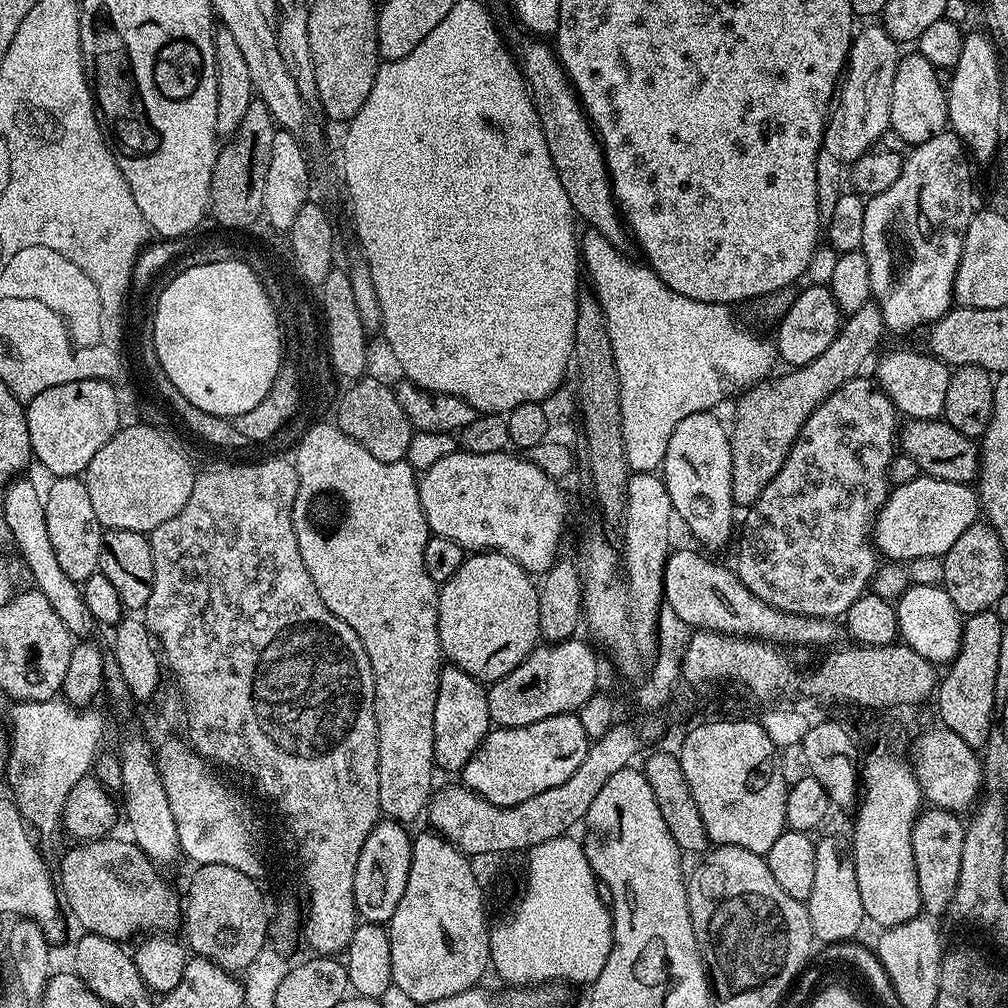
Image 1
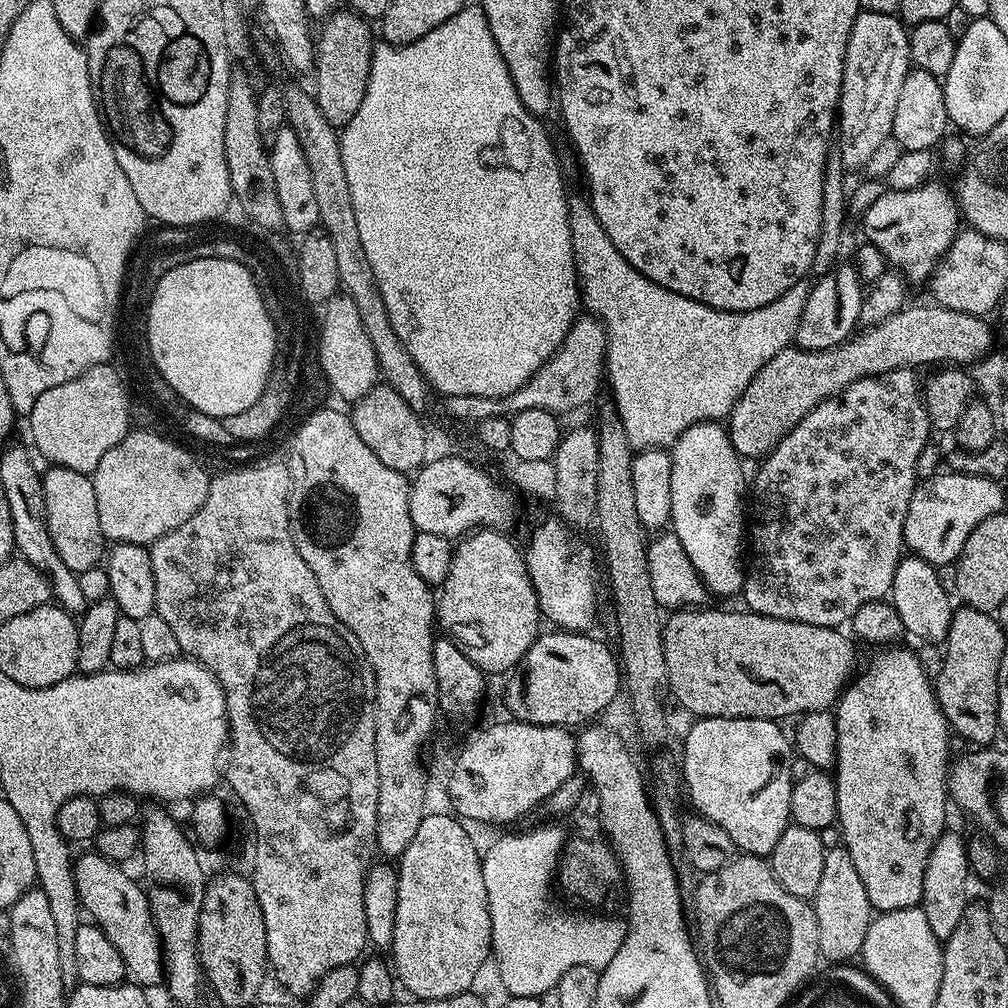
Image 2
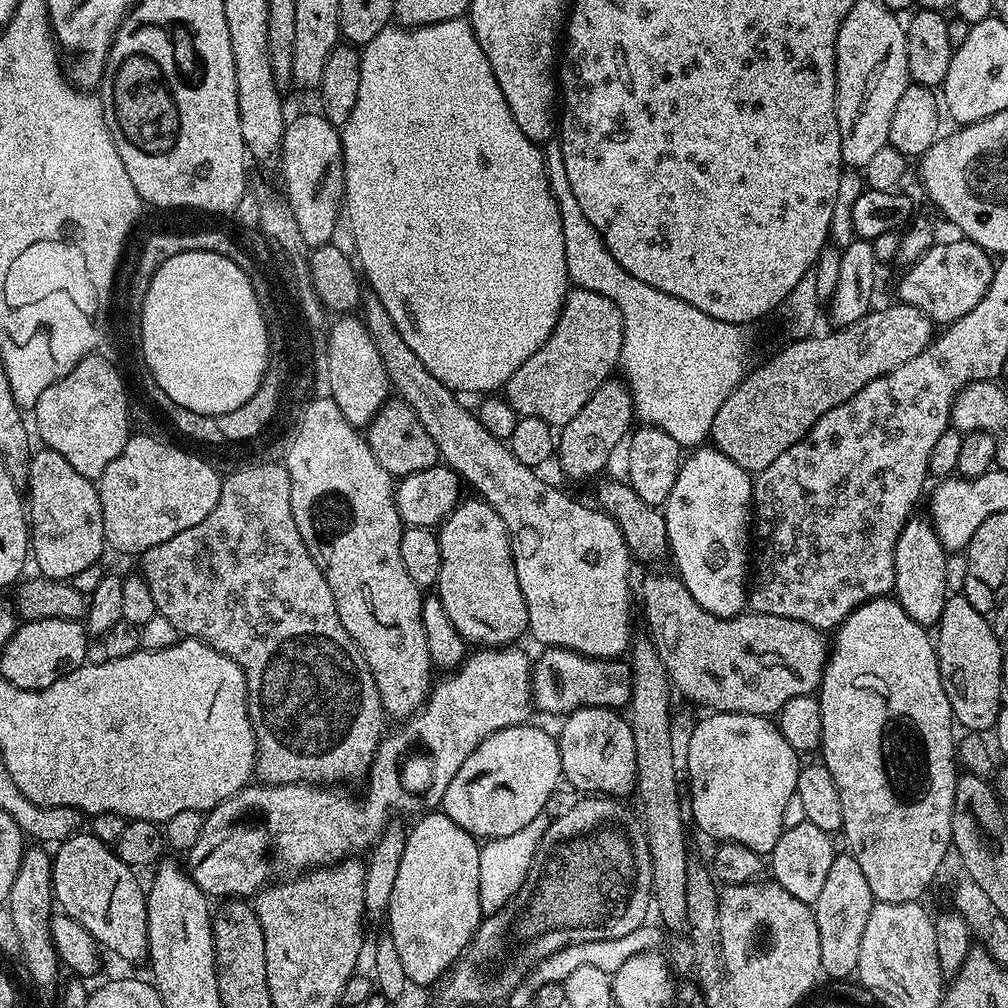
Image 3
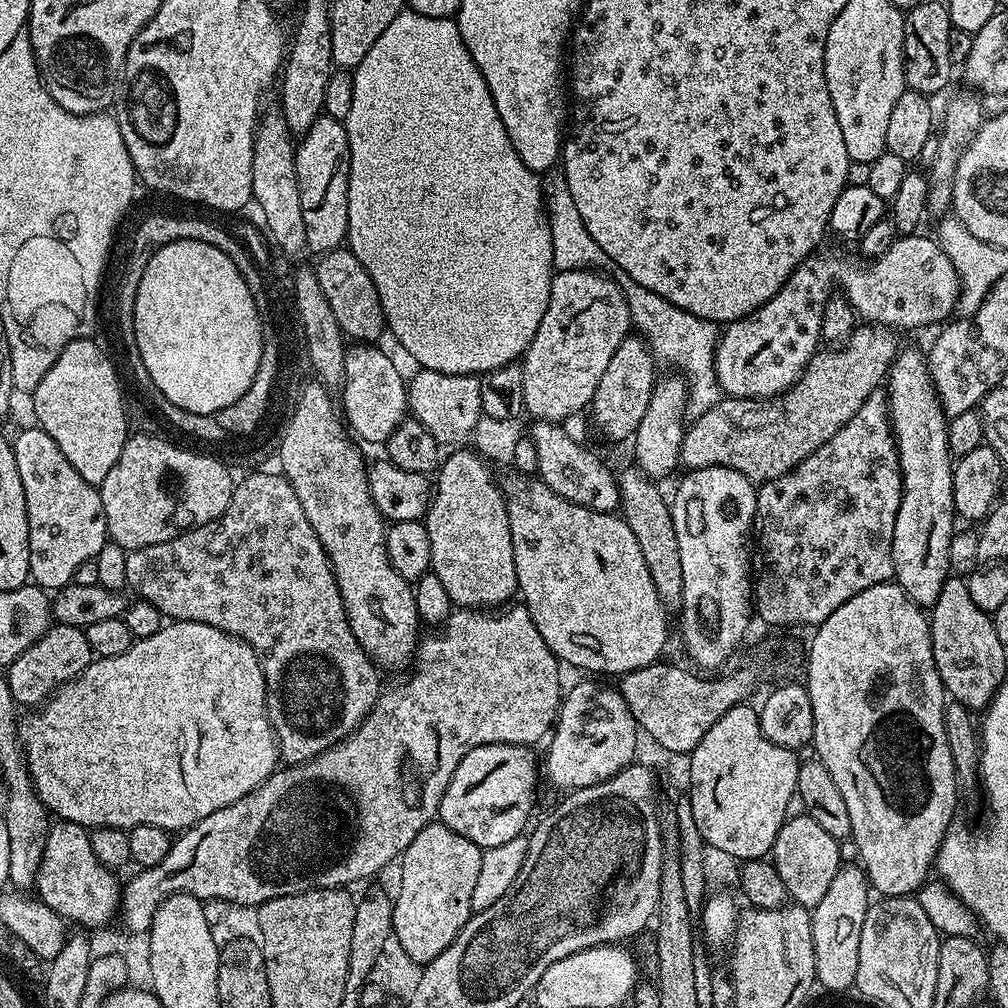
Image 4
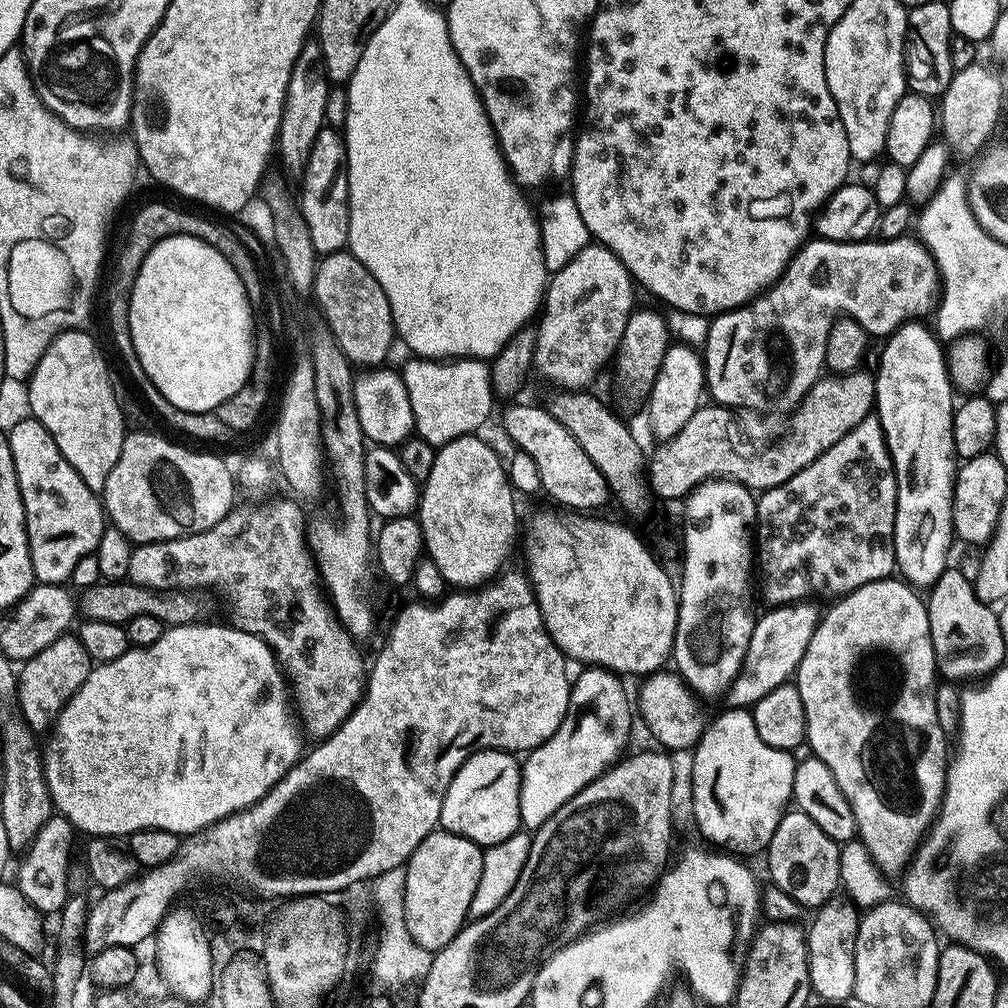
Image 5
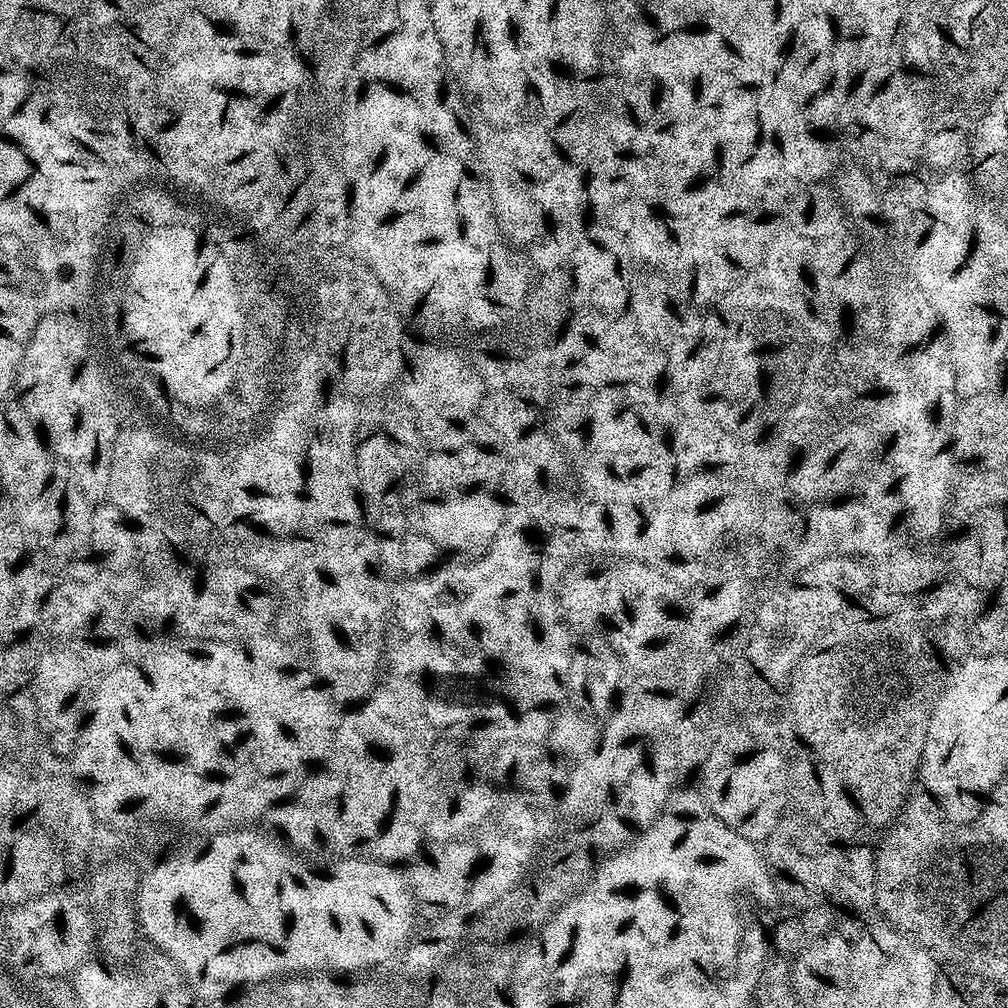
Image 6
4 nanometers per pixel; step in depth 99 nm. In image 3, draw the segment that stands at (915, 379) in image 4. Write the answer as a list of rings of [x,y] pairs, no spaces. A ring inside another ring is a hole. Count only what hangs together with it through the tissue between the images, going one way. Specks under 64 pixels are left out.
[[[913,518],[906,522],[894,550],[894,578],[896,579],[894,599],[900,603],[902,610],[906,610],[906,614],[910,614],[910,618],[914,618],[914,622],[925,626],[939,625],[942,610],[946,606],[950,595],[947,588],[947,564],[949,559],[949,553],[945,552],[938,534],[932,529],[932,525],[927,519]]]

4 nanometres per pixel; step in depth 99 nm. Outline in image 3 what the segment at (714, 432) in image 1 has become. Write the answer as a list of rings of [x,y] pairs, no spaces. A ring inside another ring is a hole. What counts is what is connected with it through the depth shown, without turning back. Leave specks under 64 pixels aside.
[[[701,446],[683,457],[674,490],[662,506],[670,560],[676,563],[675,571],[690,590],[694,602],[710,614],[728,620],[745,611],[750,591],[750,509],[752,506],[753,477],[738,462],[726,458],[714,446]]]

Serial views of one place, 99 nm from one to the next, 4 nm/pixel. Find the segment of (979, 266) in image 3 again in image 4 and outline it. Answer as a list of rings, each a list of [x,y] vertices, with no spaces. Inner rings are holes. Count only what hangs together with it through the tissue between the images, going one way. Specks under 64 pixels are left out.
[[[920,235],[900,236],[888,247],[886,254],[875,257],[868,265],[847,264],[836,256],[820,256],[821,254],[813,254],[807,260],[803,260],[792,271],[782,290],[778,290],[778,294],[770,298],[770,302],[766,302],[741,320],[733,320],[719,333],[716,345],[716,377],[721,393],[728,398],[737,396],[747,400],[769,400],[779,397],[800,381],[800,375],[818,351],[816,343],[821,343],[822,340],[820,327],[824,307],[834,294],[832,280],[837,280],[844,287],[841,288],[843,295],[848,297],[855,315],[859,319],[861,316],[861,321],[880,324],[893,330],[916,328],[919,324],[943,325],[957,311],[960,279],[956,277],[954,266],[940,249],[939,243],[931,235]]]

